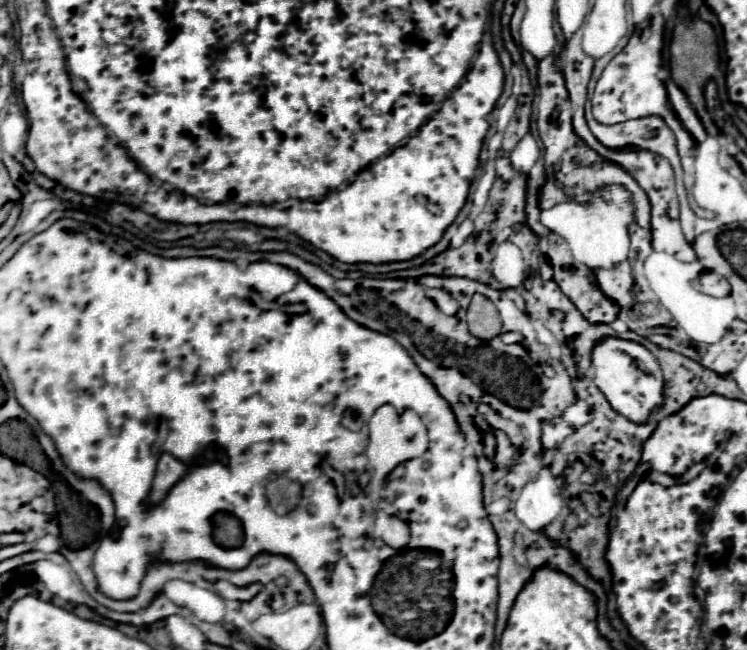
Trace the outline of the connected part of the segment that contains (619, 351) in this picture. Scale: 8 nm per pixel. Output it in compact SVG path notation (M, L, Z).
M604 337L604 341L598 341L592 347L592 365L594 365L594 385L604 393L604 397L608 399L608 403L622 413L626 419L634 421L634 423L646 423L650 413L662 405L662 371L658 367L656 357L642 345L634 343L634 341L626 341L626 339L618 339L618 337Z

